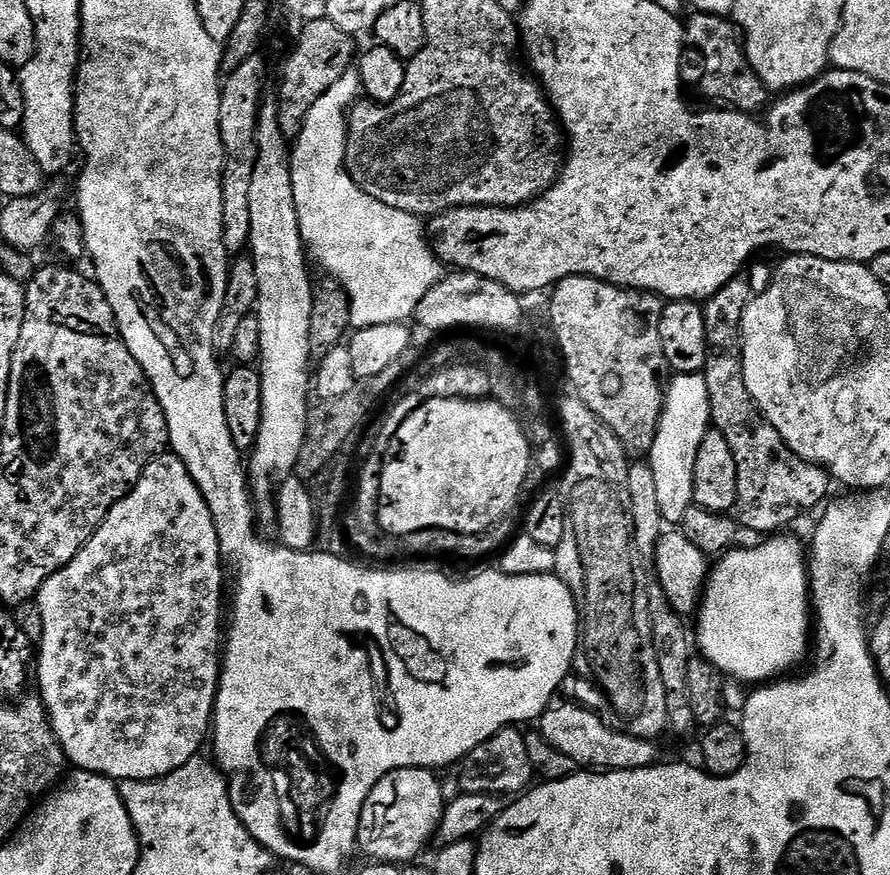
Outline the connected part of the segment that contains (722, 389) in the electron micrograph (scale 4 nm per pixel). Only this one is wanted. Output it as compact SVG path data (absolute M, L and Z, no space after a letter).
M743 275L735 276L722 290L713 296L707 297L703 305L706 318L706 334L708 335L708 365L704 367L703 377L706 390L710 390L710 410L712 411L712 424L723 434L726 442L730 442L730 450L734 450L734 462L738 466L738 498L736 499L735 515L741 529L760 534L774 534L784 530L791 520L796 520L803 514L804 508L823 505L829 499L828 487L834 484L825 468L803 460L774 430L774 426L764 419L756 403L752 400L750 390L746 390L744 381L744 358L742 355L742 341L740 338L740 324L744 321L744 307L752 301L754 288L744 281Z

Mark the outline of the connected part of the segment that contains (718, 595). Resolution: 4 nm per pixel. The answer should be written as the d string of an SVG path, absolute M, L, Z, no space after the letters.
M776 534L761 540L764 541L753 548L740 546L729 550L715 561L704 586L704 599L698 613L700 625L695 625L694 640L704 659L718 666L725 677L772 682L791 673L791 668L807 652L809 655L810 568L806 563L805 545L803 548L794 537Z

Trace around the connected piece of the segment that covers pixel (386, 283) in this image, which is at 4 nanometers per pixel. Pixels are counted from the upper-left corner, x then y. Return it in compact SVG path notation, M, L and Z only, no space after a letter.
M350 70L346 74L342 74L342 78L338 78L338 82L334 82L334 86L330 86L330 90L326 90L326 94L322 94L322 98L318 98L318 102L314 102L314 107L310 110L310 115L304 123L304 129L300 131L299 136L295 137L294 147L291 149L292 185L294 186L294 206L298 210L298 226L304 239L307 255L315 263L317 260L328 271L325 273L344 287L344 292L348 295L348 309L352 315L352 324L356 328L369 328L370 326L382 326L383 324L398 324L415 317L418 302L422 302L422 298L426 298L426 290L433 288L440 280L442 275L442 261L432 250L432 245L426 235L426 228L422 223L421 217L412 216L409 212L403 212L402 210L394 210L390 206L378 202L378 198L370 198L370 194L366 194L352 181L347 168L344 166L344 151L348 145L350 113L353 104L357 103L361 99L361 96L362 89L360 87L359 71Z

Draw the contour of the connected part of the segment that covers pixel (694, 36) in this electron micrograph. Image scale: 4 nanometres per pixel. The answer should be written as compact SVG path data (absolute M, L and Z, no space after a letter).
M696 12L689 20L686 20L686 44L689 49L700 52L700 68L704 71L704 80L712 84L712 92L717 96L721 105L727 106L738 112L760 114L769 107L770 90L758 78L754 66L750 66L748 54L744 50L744 37L735 21L728 16L719 16L709 12Z

